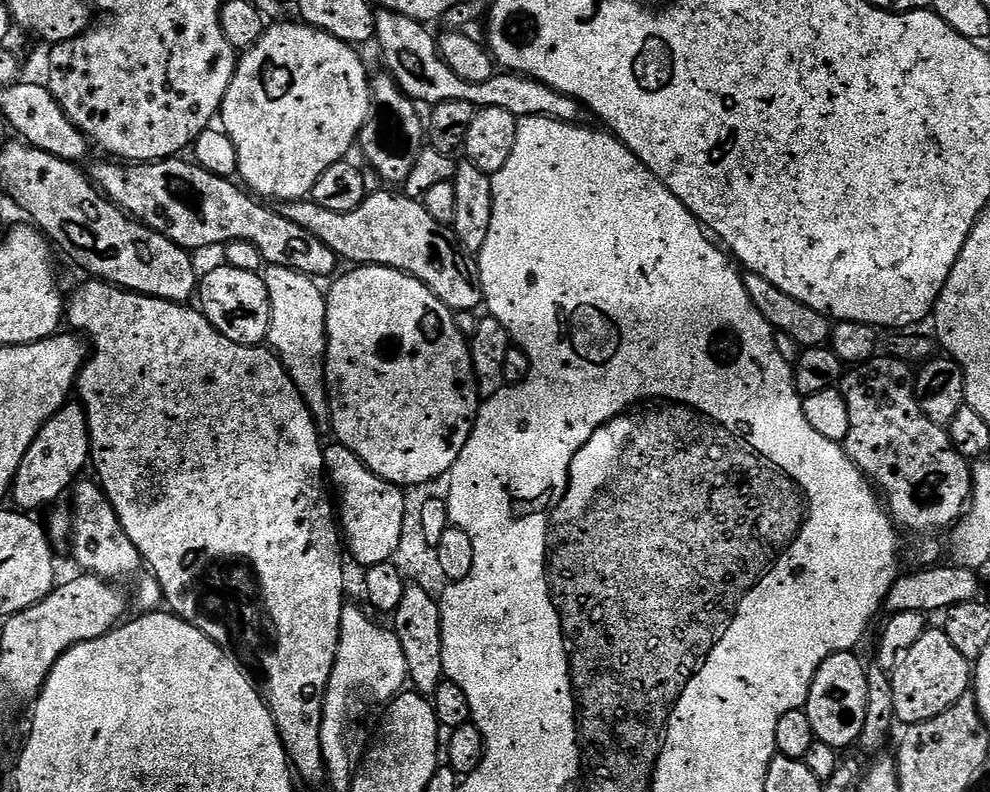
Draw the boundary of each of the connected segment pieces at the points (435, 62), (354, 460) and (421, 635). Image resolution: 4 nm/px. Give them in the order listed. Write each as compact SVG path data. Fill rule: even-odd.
M387 10L377 11L376 14L376 39L375 43L380 44L380 48L385 52L384 64L387 75L395 80L401 90L408 95L411 100L419 102L421 105L435 106L442 102L470 102L477 110L482 108L501 108L502 110L510 110L510 114L514 114L517 118L526 116L549 116L552 120L563 120L566 124L577 123L581 118L582 105L579 100L570 98L566 94L562 94L558 90L554 90L550 86L546 86L542 82L538 82L529 76L519 74L493 74L486 82L466 82L462 78L458 78L458 74L454 74L454 70L450 70L450 66L440 57L440 46L437 37L431 36L427 32L425 25L421 21L414 18L406 18L406 14L398 14L397 12L389 12Z
M339 442L329 443L325 447L324 466L327 477L334 478L340 494L338 518L349 557L353 557L362 568L393 559L402 534L405 508L403 489L374 474L352 450Z
M409 583L402 594L402 602L398 602L395 612L394 631L402 646L402 654L406 654L408 679L411 687L421 696L431 697L441 680L445 679L443 670L443 632L440 621L440 605L437 597L427 593L421 586Z

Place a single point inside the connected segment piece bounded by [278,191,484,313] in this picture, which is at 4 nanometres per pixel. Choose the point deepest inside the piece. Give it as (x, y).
(397, 232)

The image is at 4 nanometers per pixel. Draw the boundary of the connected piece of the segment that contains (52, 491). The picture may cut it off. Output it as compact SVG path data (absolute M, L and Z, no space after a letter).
M69 402L44 423L34 442L30 442L30 450L26 450L26 458L22 458L22 466L18 466L18 474L12 480L11 503L16 503L13 505L25 514L35 513L35 508L54 503L77 483L79 472L89 467L91 454L92 443L84 406L79 402Z

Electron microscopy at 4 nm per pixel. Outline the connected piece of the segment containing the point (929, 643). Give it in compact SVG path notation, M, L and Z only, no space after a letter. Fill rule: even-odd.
M929 627L910 646L906 658L897 668L891 669L892 693L894 694L895 719L901 725L921 724L930 718L938 718L958 698L969 695L970 685L974 680L974 668L969 660L958 654L958 649L950 643L950 638L939 628Z

